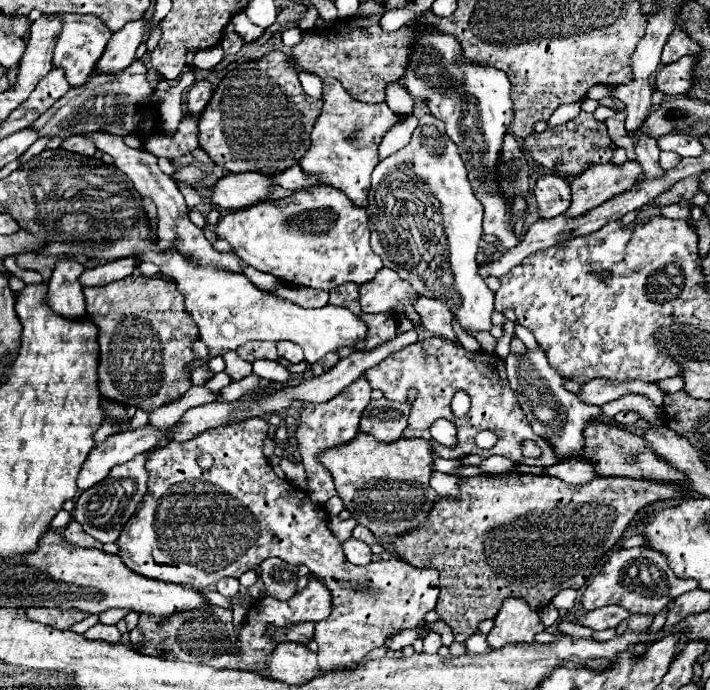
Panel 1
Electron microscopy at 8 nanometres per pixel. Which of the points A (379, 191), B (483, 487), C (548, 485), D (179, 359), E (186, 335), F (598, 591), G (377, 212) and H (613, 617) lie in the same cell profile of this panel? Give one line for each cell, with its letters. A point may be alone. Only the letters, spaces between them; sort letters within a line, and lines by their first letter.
A G
B C
D E
F
H

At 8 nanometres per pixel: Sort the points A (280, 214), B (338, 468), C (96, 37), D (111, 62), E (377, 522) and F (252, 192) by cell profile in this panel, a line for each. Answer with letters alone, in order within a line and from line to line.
A
B E
C
D
F

